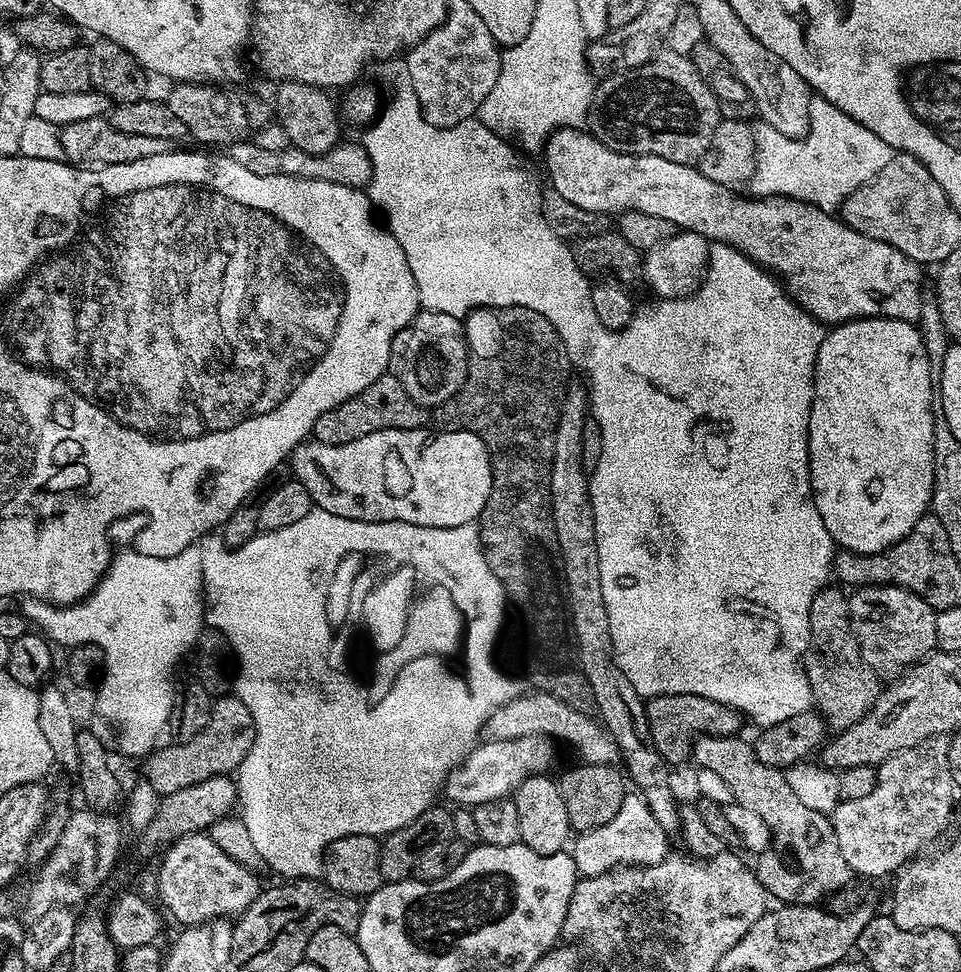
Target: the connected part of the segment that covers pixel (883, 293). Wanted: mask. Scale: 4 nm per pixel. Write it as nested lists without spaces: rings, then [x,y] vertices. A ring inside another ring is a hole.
[[[559,128],[557,132],[553,132],[548,138],[548,143],[542,149],[543,156],[545,162],[548,163],[548,170],[546,169],[547,183],[558,194],[562,194],[567,202],[572,202],[574,206],[581,207],[582,210],[592,211],[597,214],[605,214],[604,212],[613,212],[613,214],[619,214],[621,212],[645,212],[646,214],[654,214],[657,218],[666,218],[666,222],[675,224],[677,229],[686,232],[697,232],[699,236],[704,237],[709,242],[729,244],[730,247],[736,248],[739,252],[749,256],[755,264],[768,269],[784,285],[788,295],[805,312],[809,312],[814,319],[819,320],[825,326],[845,324],[848,320],[858,320],[866,316],[885,316],[891,320],[906,320],[909,322],[916,322],[921,319],[921,265],[917,264],[915,260],[910,259],[906,254],[902,254],[902,250],[894,250],[894,246],[890,246],[886,242],[878,242],[874,238],[866,238],[866,234],[858,234],[858,230],[854,230],[849,224],[845,224],[843,220],[837,218],[831,212],[824,212],[812,204],[805,204],[803,200],[790,200],[787,196],[765,196],[763,198],[749,198],[747,195],[745,195],[746,197],[735,196],[732,193],[735,191],[731,187],[719,184],[718,182],[710,182],[710,178],[706,178],[700,172],[699,167],[691,164],[670,162],[666,158],[658,158],[657,156],[633,156],[631,152],[615,152],[614,150],[610,150],[602,142],[594,139],[591,132],[581,130],[580,128]]]

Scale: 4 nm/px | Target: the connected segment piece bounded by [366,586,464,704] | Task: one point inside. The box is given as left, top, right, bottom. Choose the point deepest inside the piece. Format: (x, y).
(434, 628)

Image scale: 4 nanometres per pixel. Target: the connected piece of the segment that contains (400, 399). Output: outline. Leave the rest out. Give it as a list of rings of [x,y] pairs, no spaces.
[[[385,374],[378,377],[362,394],[354,394],[354,398],[346,398],[342,406],[334,406],[334,410],[326,410],[314,422],[311,439],[322,442],[326,446],[342,446],[346,442],[354,442],[358,438],[366,438],[366,434],[374,434],[378,430],[414,430],[424,428],[430,420],[429,409],[414,402],[400,387],[400,378],[396,374]]]

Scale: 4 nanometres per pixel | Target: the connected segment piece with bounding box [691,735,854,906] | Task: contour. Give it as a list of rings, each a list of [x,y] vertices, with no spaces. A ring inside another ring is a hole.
[[[739,735],[698,736],[692,742],[691,759],[697,760],[700,768],[719,774],[726,786],[730,786],[734,803],[746,806],[746,810],[754,810],[754,814],[766,822],[772,845],[767,852],[759,853],[757,860],[760,861],[754,864],[754,871],[769,897],[784,906],[816,906],[827,901],[854,880],[850,862],[846,862],[842,846],[838,846],[831,819],[825,813],[805,806],[795,796],[790,782],[786,782],[784,772],[766,766],[766,762],[758,758],[755,747],[740,739]]]

